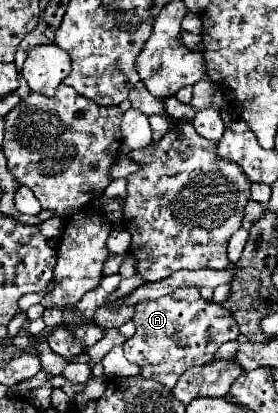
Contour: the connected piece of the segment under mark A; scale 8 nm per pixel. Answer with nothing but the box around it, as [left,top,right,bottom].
[124,288,240,390]

